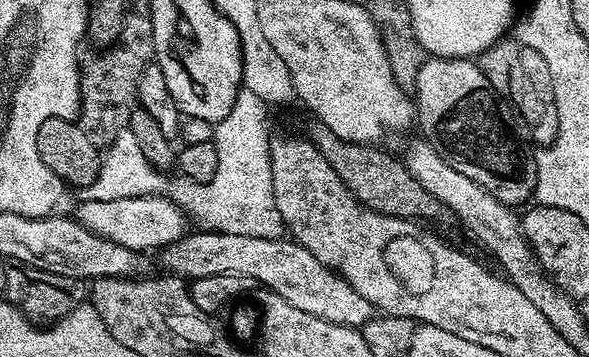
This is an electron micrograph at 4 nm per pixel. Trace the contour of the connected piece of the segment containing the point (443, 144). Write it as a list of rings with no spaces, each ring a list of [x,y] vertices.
[[[431,56],[424,61],[421,72],[417,72],[413,86],[419,89],[417,126],[423,129],[422,137],[431,143],[431,147],[445,161],[453,164],[457,172],[469,176],[469,180],[481,184],[481,188],[512,208],[519,208],[526,198],[530,199],[534,195],[537,184],[535,154],[517,121],[510,101],[487,79],[487,73],[481,67],[466,58]]]

